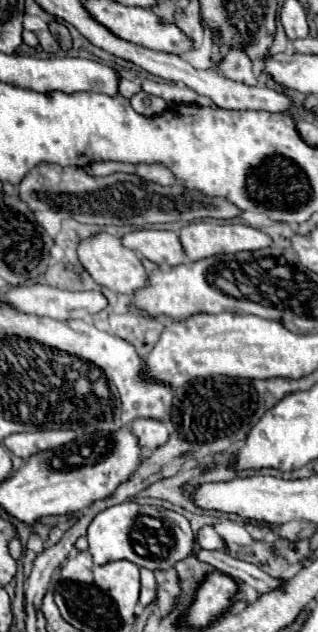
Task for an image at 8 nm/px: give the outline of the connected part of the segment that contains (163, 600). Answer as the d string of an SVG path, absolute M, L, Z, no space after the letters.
M156 569L154 571L156 575L156 583L158 583L158 605L160 605L160 611L162 615L170 613L170 609L174 607L174 601L180 593L180 583L178 583L178 575L176 575L176 569Z

